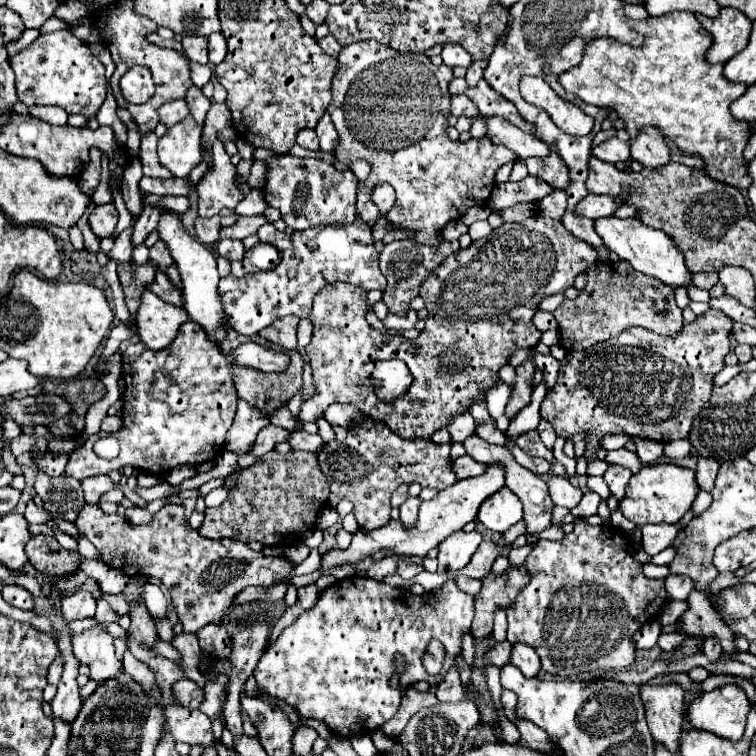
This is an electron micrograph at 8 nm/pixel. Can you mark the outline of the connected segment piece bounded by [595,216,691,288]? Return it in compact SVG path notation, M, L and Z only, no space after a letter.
M607 216L607 218L599 218L595 220L595 232L601 236L601 240L605 242L605 246L615 252L621 260L631 262L631 266L647 276L653 276L665 284L669 284L671 288L677 286L687 286L689 284L689 270L685 266L683 254L673 246L673 240L665 234L659 232L651 226L645 226L639 218L615 218L615 216Z

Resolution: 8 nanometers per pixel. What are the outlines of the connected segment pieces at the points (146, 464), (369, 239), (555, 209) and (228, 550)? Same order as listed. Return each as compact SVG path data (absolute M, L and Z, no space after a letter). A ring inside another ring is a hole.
M187 320L181 328L175 340L159 350L153 352L143 342L129 344L123 358L123 378L125 378L125 392L123 392L123 426L119 432L113 432L113 436L121 442L121 454L113 460L99 458L93 454L93 442L95 438L87 438L83 446L69 456L65 474L83 480L91 474L109 474L113 470L121 470L125 464L137 466L143 472L163 476L165 472L173 470L179 464L201 464L207 460L217 458L217 454L223 450L225 434L233 424L233 416L237 410L237 390L231 380L231 358L227 358L219 346L215 346L207 336L203 334L201 326Z
M359 218L351 226L315 226L293 234L279 232L273 224L263 224L257 230L259 242L269 242L281 252L281 262L273 270L235 278L221 278L219 294L229 316L229 326L245 336L255 336L277 318L295 314L307 318L313 298L331 282L347 282L363 290L385 290L385 276L379 270L379 252L375 250L371 228Z
M553 190L539 202L539 212L557 220L565 214L565 208L567 208L567 196L563 190Z
M85 504L75 526L79 528L79 534L99 550L99 562L131 576L143 574L161 578L171 592L183 632L199 632L207 624L219 624L231 600L245 586L271 586L291 574L293 564L285 558L265 556L251 550L247 544L229 538L201 538L185 520L183 510L185 508L179 504L167 504L149 524L135 526L123 514L105 514L97 504Z

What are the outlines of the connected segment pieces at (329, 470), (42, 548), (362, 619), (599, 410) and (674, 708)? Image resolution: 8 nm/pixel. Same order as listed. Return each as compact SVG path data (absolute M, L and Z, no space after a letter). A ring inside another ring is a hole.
M365 418L349 430L345 444L331 442L325 450L319 450L319 466L331 486L329 506L335 508L343 498L351 500L361 530L381 528L389 522L389 500L397 486L417 482L421 486L443 490L457 482L449 450L451 444L435 444L431 438L399 438L399 434L387 430L385 422Z
M45 534L33 536L25 546L25 554L35 570L49 576L67 576L79 566L75 552L67 552L55 538L47 538Z
M351 576L325 588L317 604L305 610L291 626L287 626L281 636L267 646L253 676L259 686L267 690L269 696L287 700L305 718L323 722L335 736L351 738L361 734L371 734L379 730L387 720L391 720L401 704L403 690L411 684L425 680L437 686L447 670L453 666L455 658L461 654L463 636L471 630L473 620L473 596L463 592L455 578L449 578L437 592L427 592L415 596L405 588L393 588L385 582L375 582L367 576ZM431 638L437 638L445 646L445 662L439 676L429 676L421 664L423 650ZM401 652L407 656L407 670L399 676L397 686L391 684L395 672L393 654Z
M709 308L693 322L683 324L683 330L675 336L659 336L651 330L631 326L631 330L625 330L607 342L597 342L591 346L591 350L569 352L561 360L561 374L557 384L541 402L541 416L551 422L553 430L563 438L585 432L587 448L584 458L587 462L597 459L595 450L601 446L601 440L607 434L627 434L633 438L647 438L657 442L687 438L693 420L711 398L713 376L725 366L723 360L731 350L731 326L733 320L727 314Z
M677 684L665 686L641 686L641 696L647 712L647 726L657 744L663 744L669 752L677 754L683 732L685 692Z

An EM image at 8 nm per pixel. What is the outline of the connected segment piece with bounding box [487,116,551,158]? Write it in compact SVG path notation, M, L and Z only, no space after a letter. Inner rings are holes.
M499 116L487 118L487 136L495 144L503 144L513 150L519 158L547 158L547 154L551 152L547 144L543 144L531 134L525 134L521 128Z

